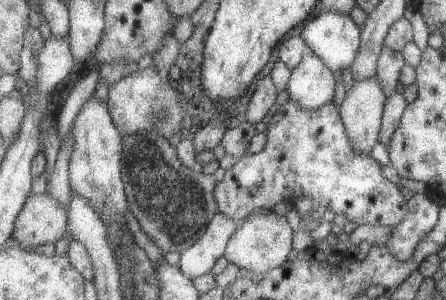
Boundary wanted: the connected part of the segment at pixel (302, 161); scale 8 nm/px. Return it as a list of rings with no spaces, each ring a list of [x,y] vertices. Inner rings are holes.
[[[289,99],[278,107],[267,127],[267,143],[264,151],[246,155],[225,172],[224,179],[217,184],[215,195],[220,211],[235,220],[244,220],[259,208],[273,208],[280,202],[292,203],[308,197],[314,206],[330,209],[334,214],[344,215],[346,220],[361,225],[396,227],[409,215],[409,203],[390,179],[382,175],[382,165],[372,159],[370,153],[360,153],[350,141],[345,121],[334,101],[322,105],[320,109],[302,109],[296,99]]]

